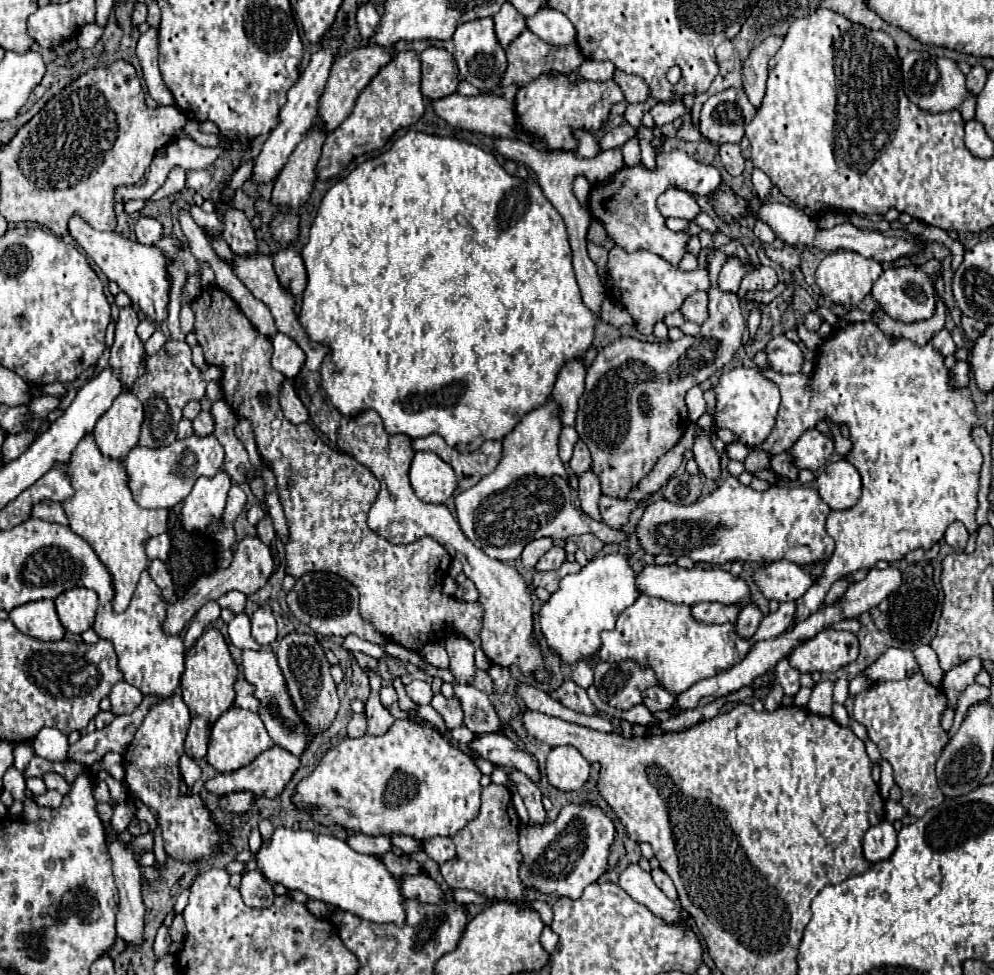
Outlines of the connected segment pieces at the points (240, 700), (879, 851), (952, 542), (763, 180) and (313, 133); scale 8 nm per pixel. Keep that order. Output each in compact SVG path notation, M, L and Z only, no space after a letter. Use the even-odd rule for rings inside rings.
M245 678L237 680L235 682L235 706L241 706L241 708L247 708L251 712L259 712L259 706L261 702L255 698L255 686L249 684Z
M881 822L865 832L863 838L863 854L867 862L887 860L897 846L897 832L889 822Z
M953 522L953 524L947 528L947 532L945 532L945 542L947 542L953 550L963 550L965 544L967 544L967 538L969 538L969 534L967 534L967 530L965 530L965 526L963 526L961 522Z
M755 168L755 170L753 170L753 186L755 186L757 194L759 194L761 198L765 198L765 196L769 194L771 180L767 178L767 174L765 174L765 172L761 172L759 168Z
M313 126L301 140L301 144L297 144L285 168L279 172L271 192L271 204L285 204L291 210L297 210L301 204L307 202L313 190L315 166L323 142L325 142L323 128Z

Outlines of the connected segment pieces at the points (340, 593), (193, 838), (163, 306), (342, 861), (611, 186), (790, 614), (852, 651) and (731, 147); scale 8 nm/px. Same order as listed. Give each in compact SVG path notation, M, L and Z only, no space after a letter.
M309 572L301 576L293 590L287 594L287 604L291 614L307 624L313 632L323 634L323 636L335 636L335 638L345 638L349 634L355 634L363 640L369 640L373 644L387 644L389 638L375 630L373 624L369 624L361 612L359 612L359 592L357 588L347 582L345 578L331 574L331 572Z
M167 698L167 704L154 705L147 712L143 724L135 732L133 742L123 754L125 782L129 790L141 798L141 802L147 804L153 814L157 814L157 820L163 828L165 850L181 862L207 858L221 842L227 840L209 820L209 812L201 808L199 796L179 794L179 782L183 780L179 772L179 756L183 754L183 740L189 728L189 720L189 708L185 706L183 698Z
M73 214L69 220L69 234L73 240L93 258L93 262L101 268L101 272L137 304L143 314L153 322L163 322L167 318L167 304L169 304L169 264L173 262L161 248L145 246L133 242L117 232L99 232L91 228L79 214Z
M275 828L269 842L261 842L261 848L253 854L259 872L271 884L283 884L287 890L299 890L313 900L333 904L345 912L351 912L363 920L379 924L397 924L405 922L405 912L401 908L401 892L395 876L377 860L377 856L365 856L355 852L347 842L313 834L309 830L291 830Z
M683 150L659 152L655 160L655 168L645 168L641 162L637 166L625 166L611 180L603 184L593 184L589 194L589 212L595 220L599 220L607 232L607 236L625 252L647 250L675 268L679 268L681 258L687 254L689 234L673 232L665 224L665 216L657 208L657 198L667 188L681 188L691 194L711 194L721 184L721 174L715 166L701 164L687 156Z
M783 602L777 612L771 612L769 616L763 618L753 640L767 640L785 632L793 624L795 612L797 612L797 602Z
M825 630L813 640L797 646L789 656L789 664L799 672L837 672L853 662L859 652L859 642L853 632Z
M721 144L721 146L719 146L719 156L721 156L721 162L723 162L725 170L727 170L731 176L739 176L739 174L743 172L743 162L745 162L745 158L741 156L739 144Z

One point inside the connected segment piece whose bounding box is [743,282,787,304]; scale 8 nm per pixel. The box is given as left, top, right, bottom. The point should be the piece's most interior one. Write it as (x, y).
(765, 297)

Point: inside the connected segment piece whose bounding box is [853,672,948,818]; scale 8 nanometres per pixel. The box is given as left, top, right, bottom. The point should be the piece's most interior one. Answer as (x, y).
(903, 718)

